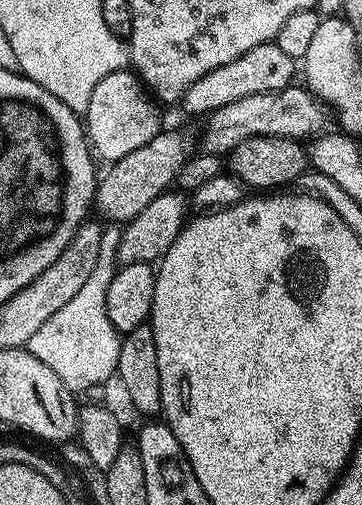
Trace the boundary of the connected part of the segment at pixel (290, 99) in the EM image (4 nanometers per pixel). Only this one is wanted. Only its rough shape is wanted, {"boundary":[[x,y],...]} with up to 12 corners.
{"boundary":[[304,86],[250,94],[208,113],[207,152],[245,139],[308,141],[331,112]]}

